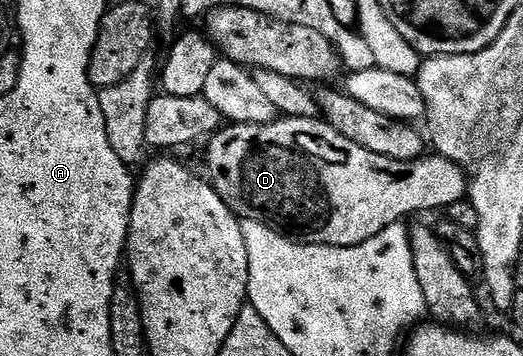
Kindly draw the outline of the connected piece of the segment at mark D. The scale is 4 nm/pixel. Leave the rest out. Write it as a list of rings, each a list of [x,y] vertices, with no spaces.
[[[280,116],[278,119],[265,123],[264,125],[237,125],[228,124],[219,130],[214,137],[206,142],[207,145],[207,173],[211,186],[217,191],[217,195],[231,212],[240,219],[265,223],[273,231],[282,233],[285,237],[290,237],[292,241],[301,245],[332,245],[333,247],[353,247],[373,239],[385,227],[398,225],[406,222],[406,217],[411,217],[414,213],[431,213],[434,209],[445,211],[453,203],[464,200],[469,193],[469,178],[464,173],[463,168],[457,163],[438,155],[424,155],[415,161],[394,161],[385,159],[385,155],[373,155],[373,151],[365,151],[365,147],[357,147],[345,135],[338,131],[333,131],[333,127],[325,119],[310,117],[301,119],[300,117]]]

